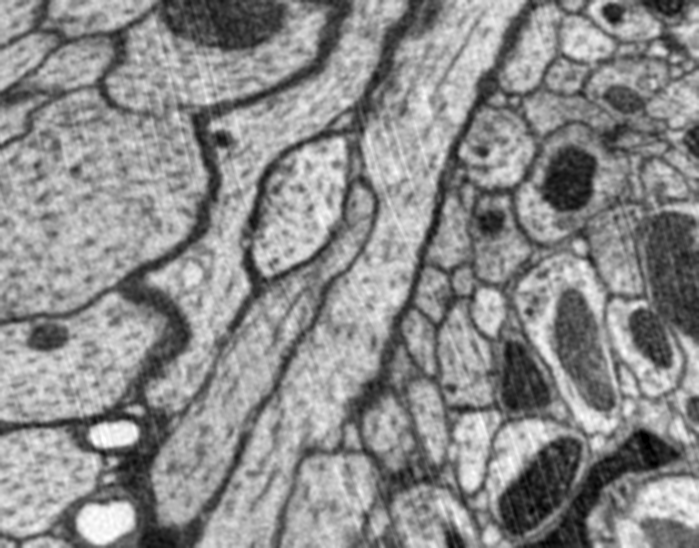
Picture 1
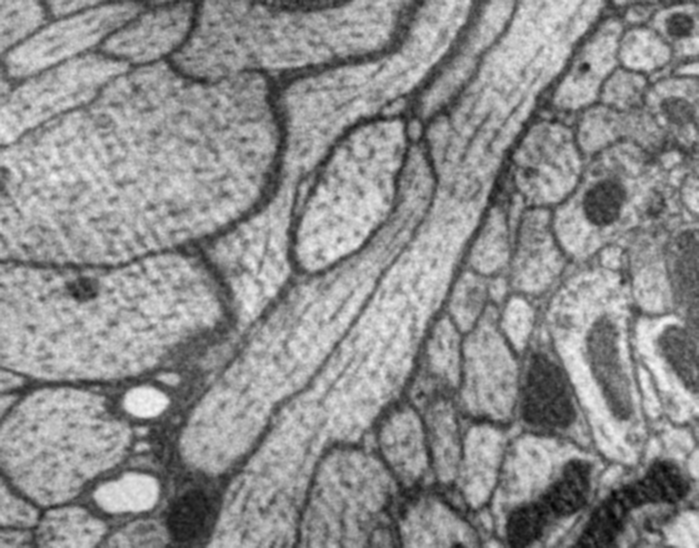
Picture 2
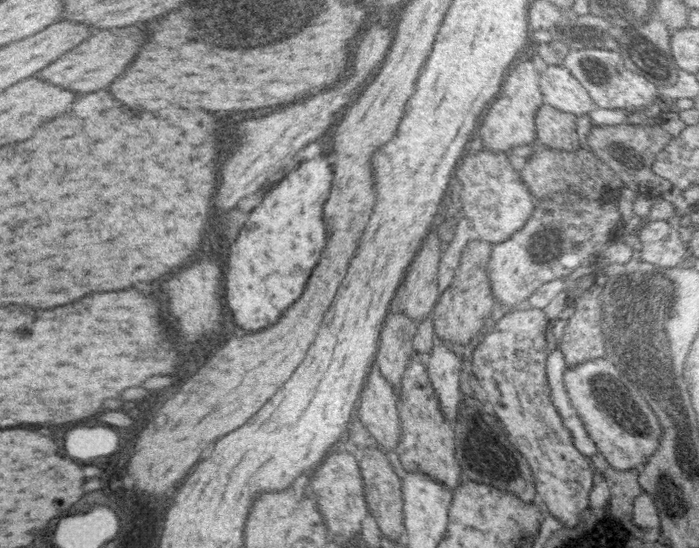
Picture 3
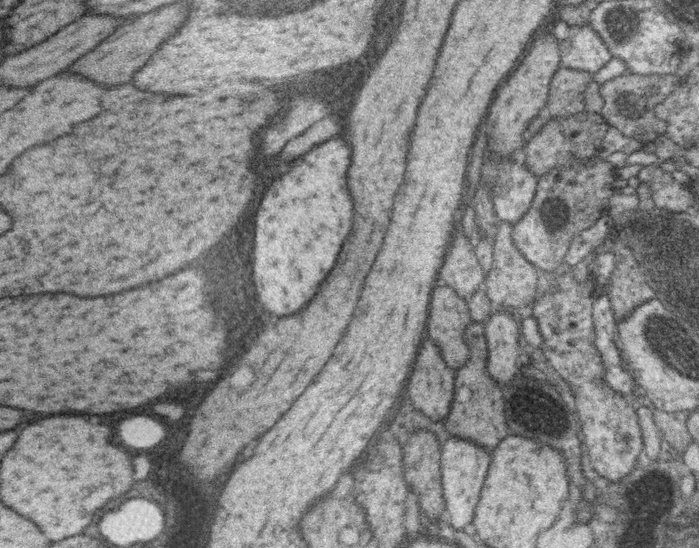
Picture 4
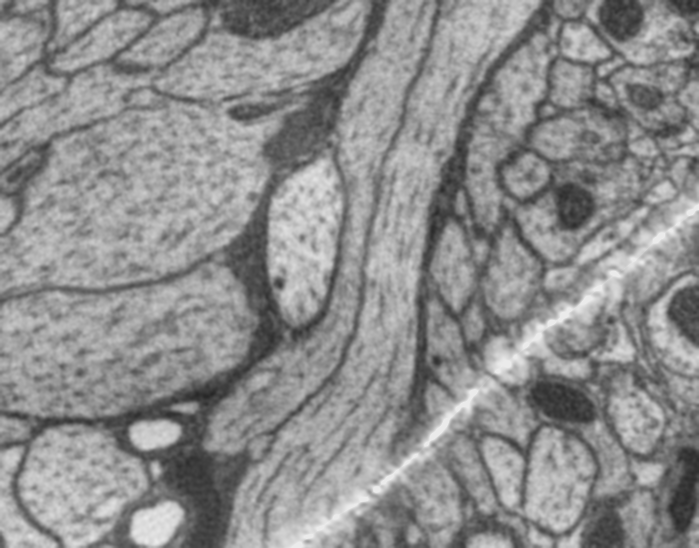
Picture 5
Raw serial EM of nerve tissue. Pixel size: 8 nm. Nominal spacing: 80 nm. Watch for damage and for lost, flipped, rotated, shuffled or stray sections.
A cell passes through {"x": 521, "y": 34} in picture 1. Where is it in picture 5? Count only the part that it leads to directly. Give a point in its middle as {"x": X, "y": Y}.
{"x": 509, "y": 104}

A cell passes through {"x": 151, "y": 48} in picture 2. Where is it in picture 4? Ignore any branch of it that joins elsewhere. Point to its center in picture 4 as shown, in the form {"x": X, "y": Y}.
{"x": 119, "y": 55}

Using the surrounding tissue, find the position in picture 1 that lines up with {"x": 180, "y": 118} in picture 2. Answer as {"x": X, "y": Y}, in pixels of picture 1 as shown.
{"x": 125, "y": 144}

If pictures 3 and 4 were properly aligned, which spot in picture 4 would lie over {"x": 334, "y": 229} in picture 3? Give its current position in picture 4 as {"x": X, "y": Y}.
{"x": 361, "y": 202}

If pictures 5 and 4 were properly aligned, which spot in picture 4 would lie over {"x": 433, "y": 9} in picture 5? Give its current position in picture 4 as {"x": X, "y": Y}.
{"x": 447, "y": 24}

